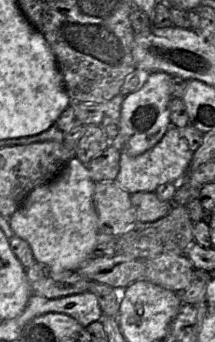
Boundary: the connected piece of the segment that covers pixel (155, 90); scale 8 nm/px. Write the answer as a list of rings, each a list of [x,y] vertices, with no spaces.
[[[152,72],[144,85],[124,97],[119,132],[122,145],[131,156],[138,156],[154,147],[171,125],[169,103],[172,98],[172,76],[165,72]]]

